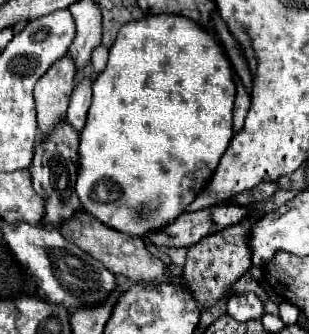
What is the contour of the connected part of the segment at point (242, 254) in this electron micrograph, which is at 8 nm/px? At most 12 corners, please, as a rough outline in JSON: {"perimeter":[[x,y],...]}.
{"perimeter":[[243,219],[187,249],[185,273],[201,309],[251,267]]}

